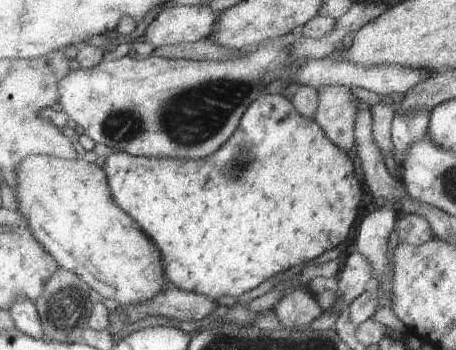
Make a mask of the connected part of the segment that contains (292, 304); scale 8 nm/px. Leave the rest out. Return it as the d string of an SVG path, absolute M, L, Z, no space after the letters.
M295 288L284 295L273 310L285 329L309 326L324 312L317 302L317 297L311 294L309 288Z

